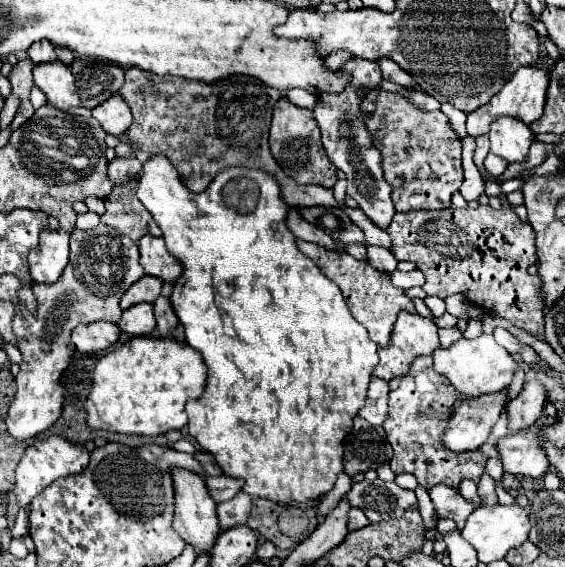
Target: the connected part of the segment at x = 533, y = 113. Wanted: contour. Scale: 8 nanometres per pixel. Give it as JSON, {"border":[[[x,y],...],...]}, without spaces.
{"border":[[[527,66],[527,68],[519,68],[503,86],[503,90],[491,98],[491,102],[487,106],[481,106],[479,110],[467,114],[467,134],[477,138],[481,134],[489,134],[489,126],[495,118],[499,116],[511,116],[517,118],[521,122],[525,122],[527,126],[531,126],[535,120],[541,118],[543,114],[543,106],[545,106],[545,94],[547,94],[547,86],[549,86],[549,78],[547,72],[541,66]]]}

